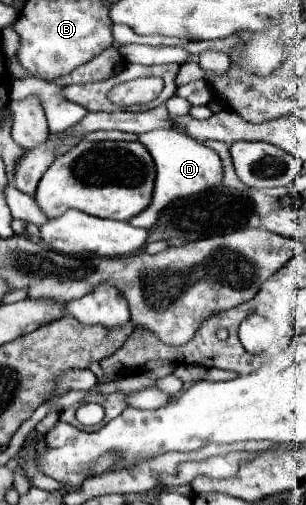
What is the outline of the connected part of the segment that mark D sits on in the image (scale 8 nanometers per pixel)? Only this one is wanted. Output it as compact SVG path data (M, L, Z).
M152 130L146 134L140 134L140 142L150 150L154 162L156 162L156 186L154 186L154 196L150 206L134 216L130 224L140 226L140 228L152 228L158 222L158 216L166 204L180 200L180 198L190 198L194 194L202 194L208 188L220 186L222 182L222 160L220 156L206 148L204 144L196 142L194 138L178 132L178 130Z

